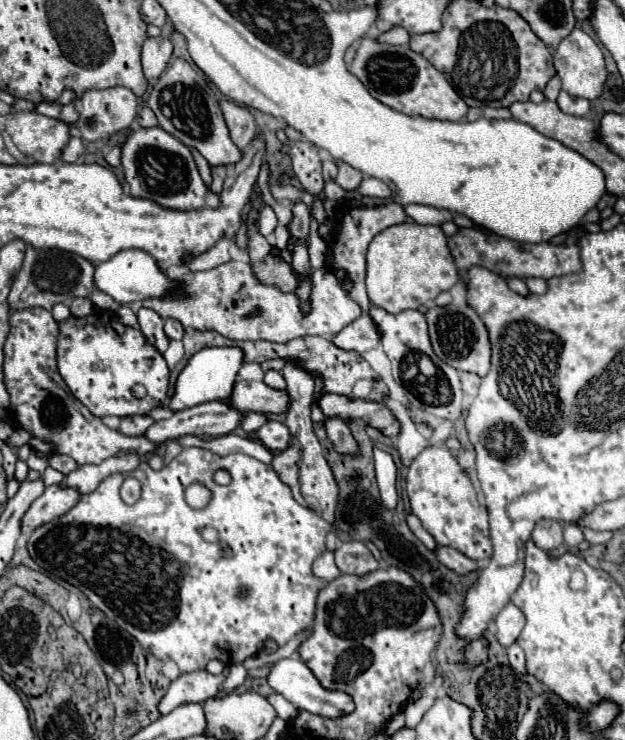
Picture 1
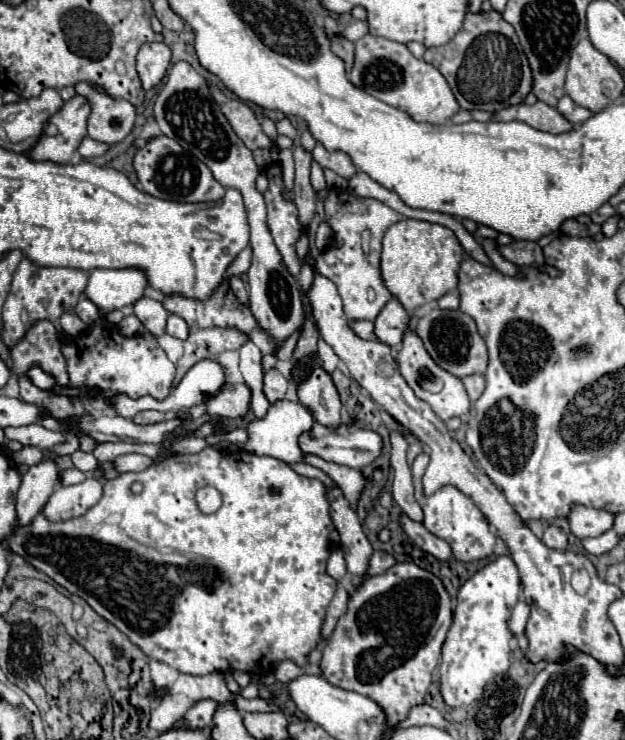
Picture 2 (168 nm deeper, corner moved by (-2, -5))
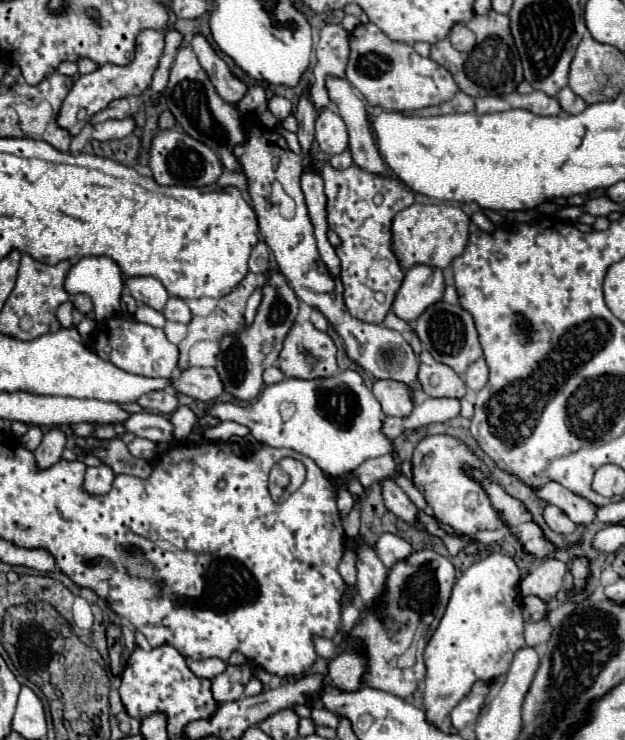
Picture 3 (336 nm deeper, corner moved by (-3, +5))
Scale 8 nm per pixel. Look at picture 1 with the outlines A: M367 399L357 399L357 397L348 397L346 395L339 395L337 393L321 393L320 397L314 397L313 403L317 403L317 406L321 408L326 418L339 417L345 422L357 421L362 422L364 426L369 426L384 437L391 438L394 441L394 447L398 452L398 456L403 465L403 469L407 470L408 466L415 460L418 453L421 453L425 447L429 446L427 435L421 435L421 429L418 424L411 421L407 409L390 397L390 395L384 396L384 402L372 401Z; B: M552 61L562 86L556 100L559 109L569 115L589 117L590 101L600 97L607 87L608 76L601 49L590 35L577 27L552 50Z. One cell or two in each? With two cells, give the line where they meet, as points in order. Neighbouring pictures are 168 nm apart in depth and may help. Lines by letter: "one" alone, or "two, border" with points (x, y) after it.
A: two, border (383, 403), (391, 410), (400, 424), (400, 430), (394, 441)
B: two, border (562, 91), (566, 90), (570, 94), (582, 96), (589, 101)

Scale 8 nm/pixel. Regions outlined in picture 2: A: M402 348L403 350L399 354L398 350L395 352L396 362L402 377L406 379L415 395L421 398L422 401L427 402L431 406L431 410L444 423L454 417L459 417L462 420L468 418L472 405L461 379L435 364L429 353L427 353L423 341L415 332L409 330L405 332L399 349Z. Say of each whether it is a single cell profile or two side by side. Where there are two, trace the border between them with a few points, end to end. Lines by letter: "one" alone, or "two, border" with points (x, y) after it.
A: one

